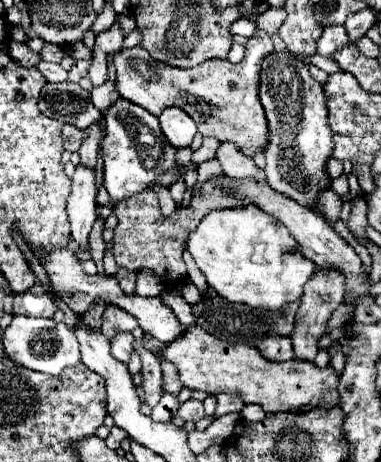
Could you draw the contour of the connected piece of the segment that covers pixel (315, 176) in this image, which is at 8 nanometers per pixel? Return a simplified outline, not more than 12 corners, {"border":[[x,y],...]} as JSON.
{"border":[[290,52],[260,70],[274,190],[312,208],[334,148],[324,86]]}

